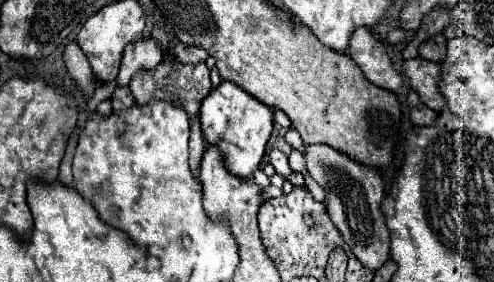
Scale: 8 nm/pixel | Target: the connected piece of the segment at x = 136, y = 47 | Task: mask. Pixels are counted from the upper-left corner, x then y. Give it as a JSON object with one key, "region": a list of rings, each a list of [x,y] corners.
{"region":[[[141,38],[137,42],[129,42],[125,46],[121,70],[117,76],[117,84],[125,86],[129,84],[131,76],[137,70],[153,70],[163,60],[163,50],[157,40],[153,38]]]}

